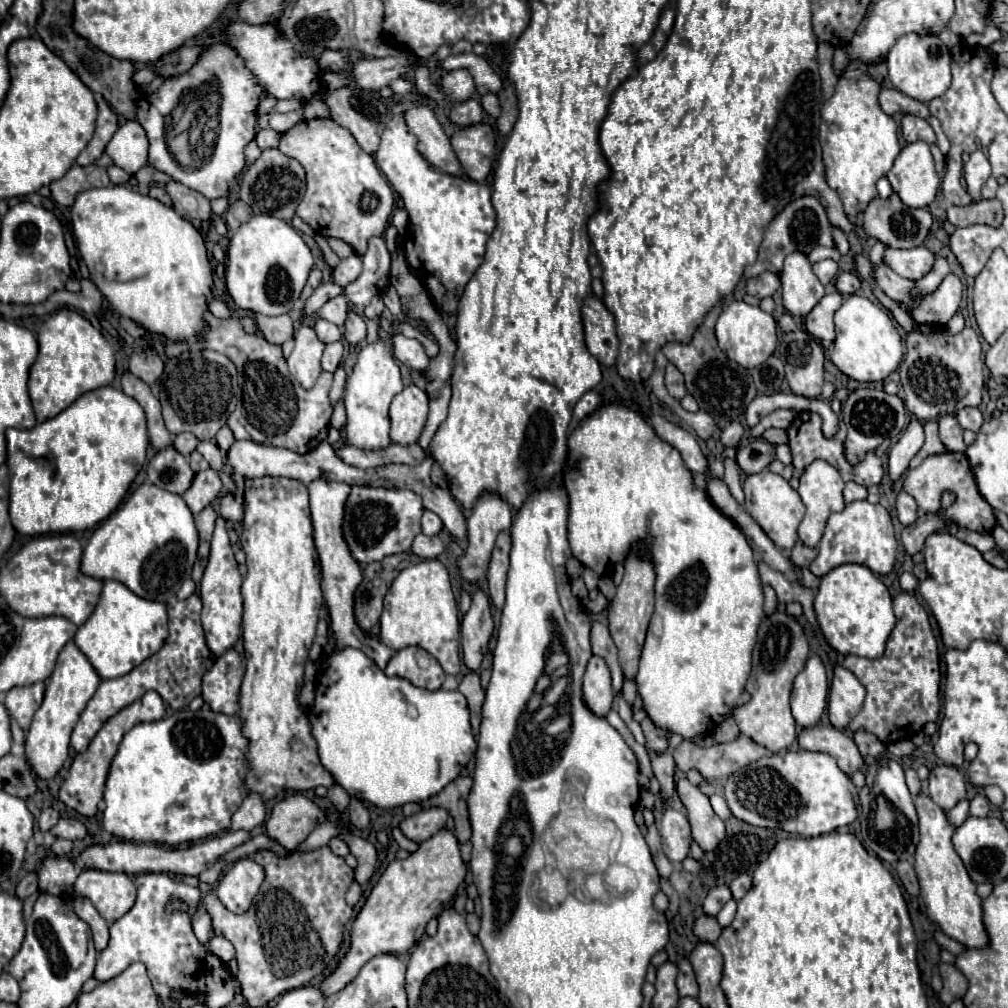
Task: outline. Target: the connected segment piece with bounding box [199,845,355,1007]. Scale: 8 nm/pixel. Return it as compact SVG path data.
M329 845L313 851L291 851L285 857L279 857L269 849L261 849L255 853L253 859L259 865L263 865L265 881L259 893L255 895L255 901L249 907L249 911L235 915L227 911L215 895L207 895L205 899L201 899L199 907L209 911L215 935L223 935L225 939L233 941L237 949L237 963L239 963L237 979L241 983L241 993L245 1001L251 1007L263 1007L271 999L277 999L291 989L303 987L305 983L321 975L327 967L325 965L327 959L333 959L339 953L343 943L345 923L353 915L353 909L345 903L345 893L355 879L355 871L345 863L343 857L335 855L329 849Z

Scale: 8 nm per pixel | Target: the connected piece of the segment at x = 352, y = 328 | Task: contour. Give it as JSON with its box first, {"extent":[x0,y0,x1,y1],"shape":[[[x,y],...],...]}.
{"extent":[345,311,365,345],"shape":[[[355,311],[347,313],[347,321],[345,321],[345,339],[351,345],[357,345],[365,339],[365,321],[361,315],[357,315]]]}

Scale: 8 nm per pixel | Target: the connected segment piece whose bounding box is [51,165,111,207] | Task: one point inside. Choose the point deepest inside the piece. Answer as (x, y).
(77, 179)

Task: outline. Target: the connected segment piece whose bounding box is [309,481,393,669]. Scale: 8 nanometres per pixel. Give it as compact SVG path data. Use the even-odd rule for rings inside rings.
M313 481L313 485L309 485L315 547L317 547L319 563L321 563L321 589L323 589L323 597L331 615L331 631L335 635L335 647L339 651L347 647L361 649L369 659L375 661L379 669L385 669L389 657L393 655L393 649L383 645L379 639L361 633L361 629L357 629L357 623L353 621L353 589L357 589L357 585L361 583L361 567L351 555L351 549L343 537L345 501L349 493L351 493L351 487L337 481Z

